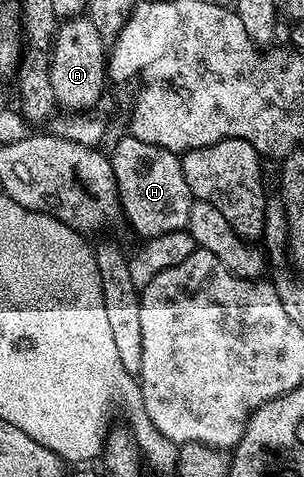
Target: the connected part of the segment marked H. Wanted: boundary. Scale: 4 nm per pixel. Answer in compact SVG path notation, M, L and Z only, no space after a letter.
M125 135L111 151L110 163L116 177L118 195L124 218L141 234L142 238L163 235L188 226L190 211L194 205L190 186L183 176L180 156L161 146L139 141Z

